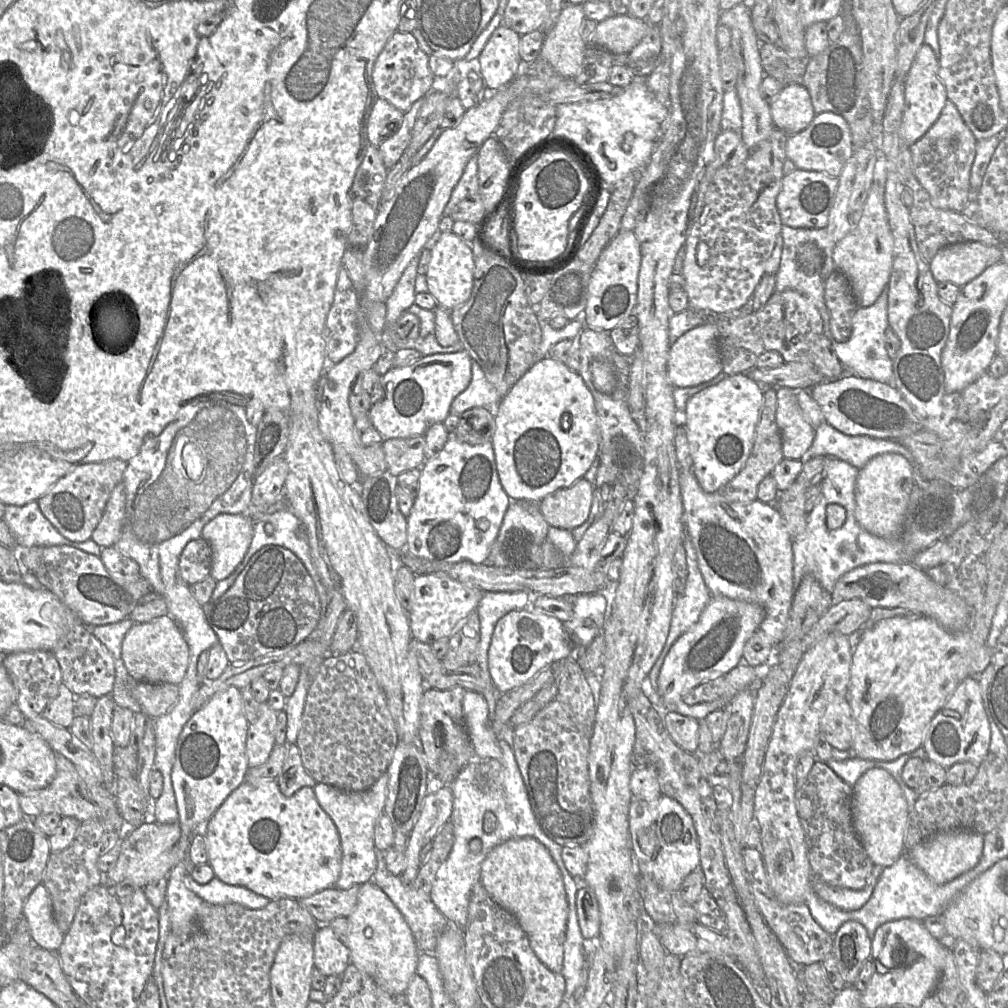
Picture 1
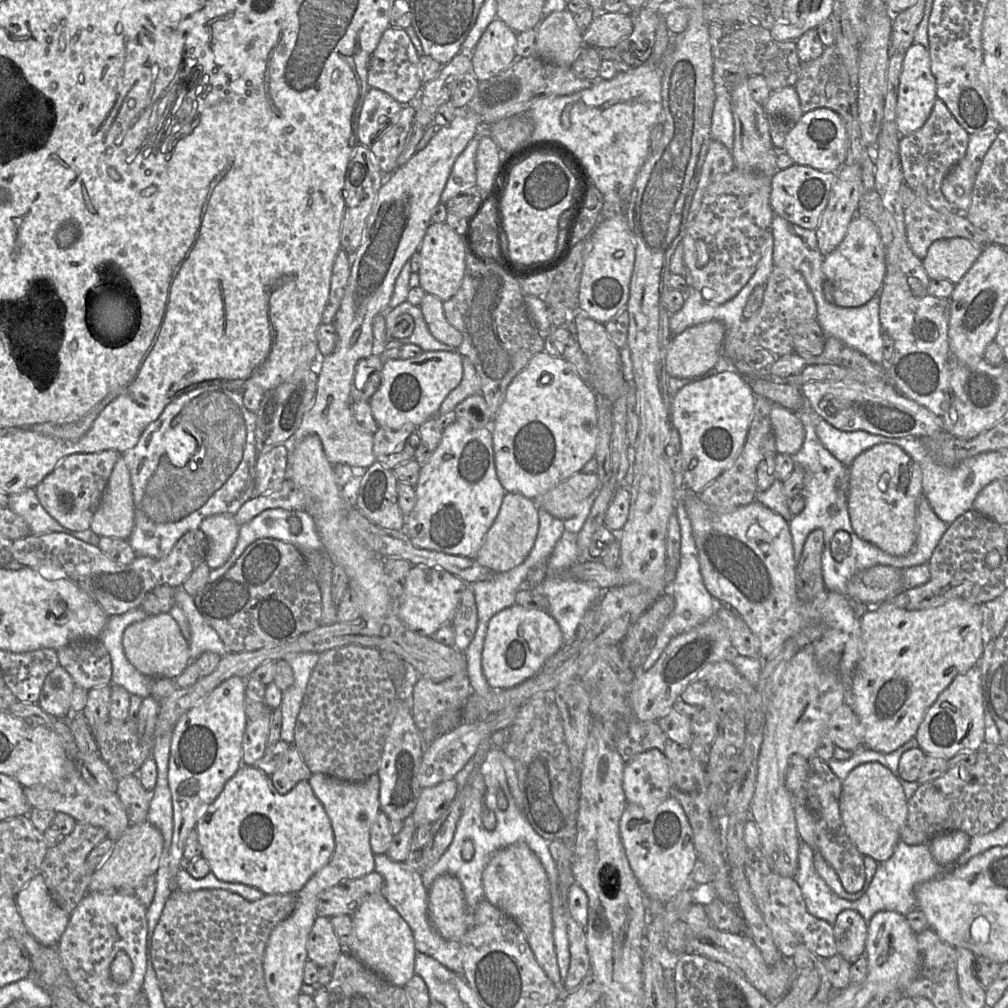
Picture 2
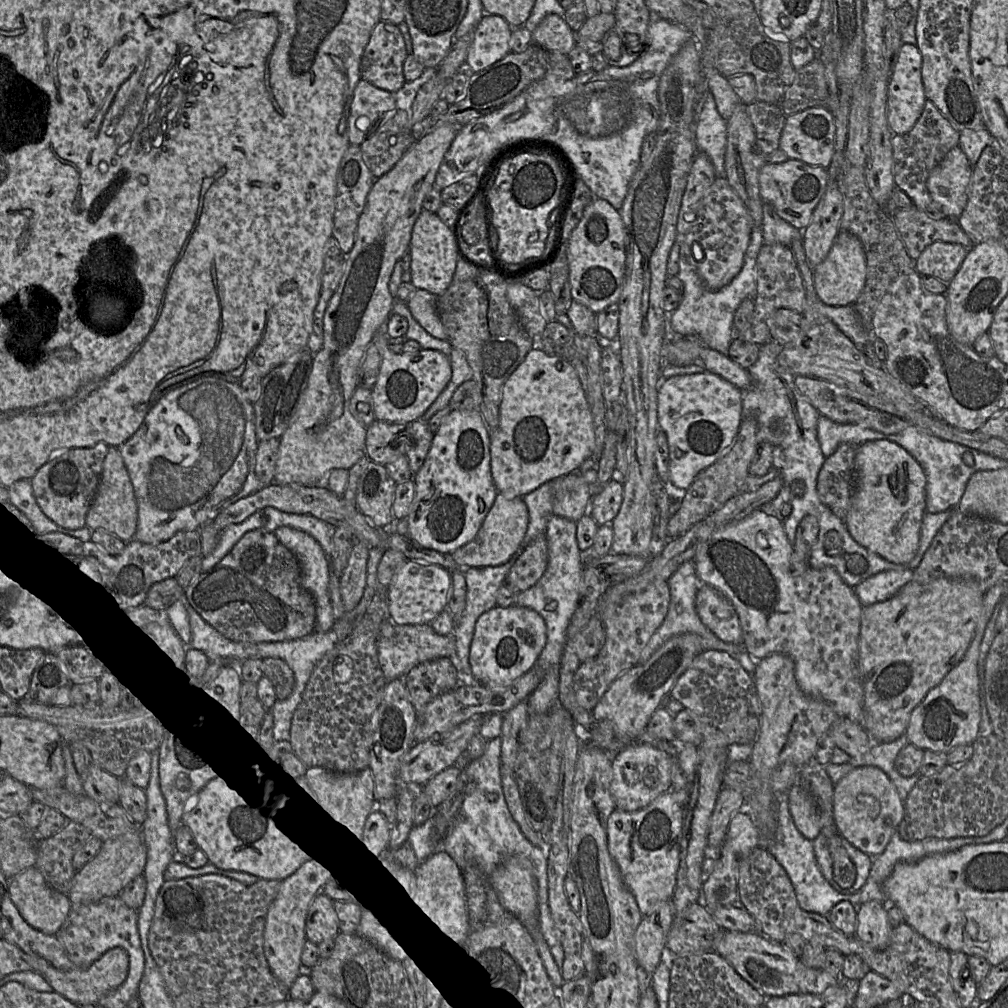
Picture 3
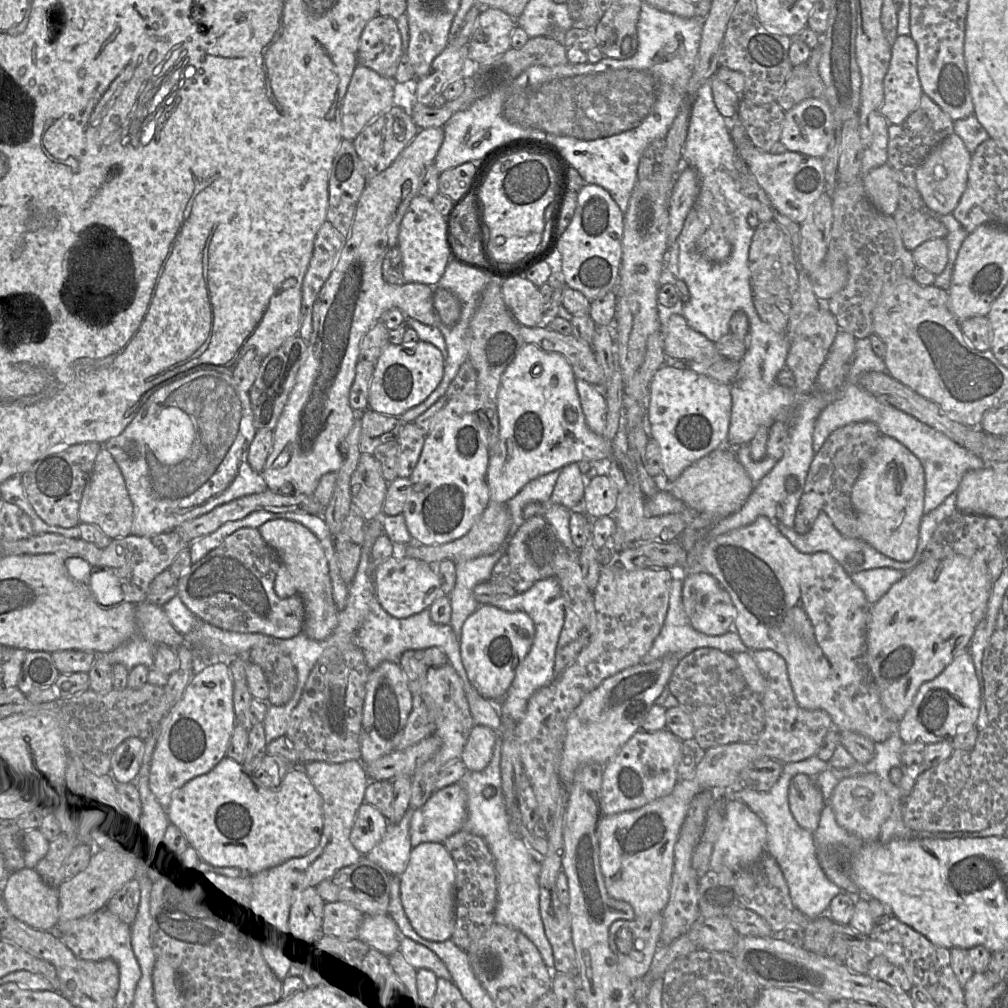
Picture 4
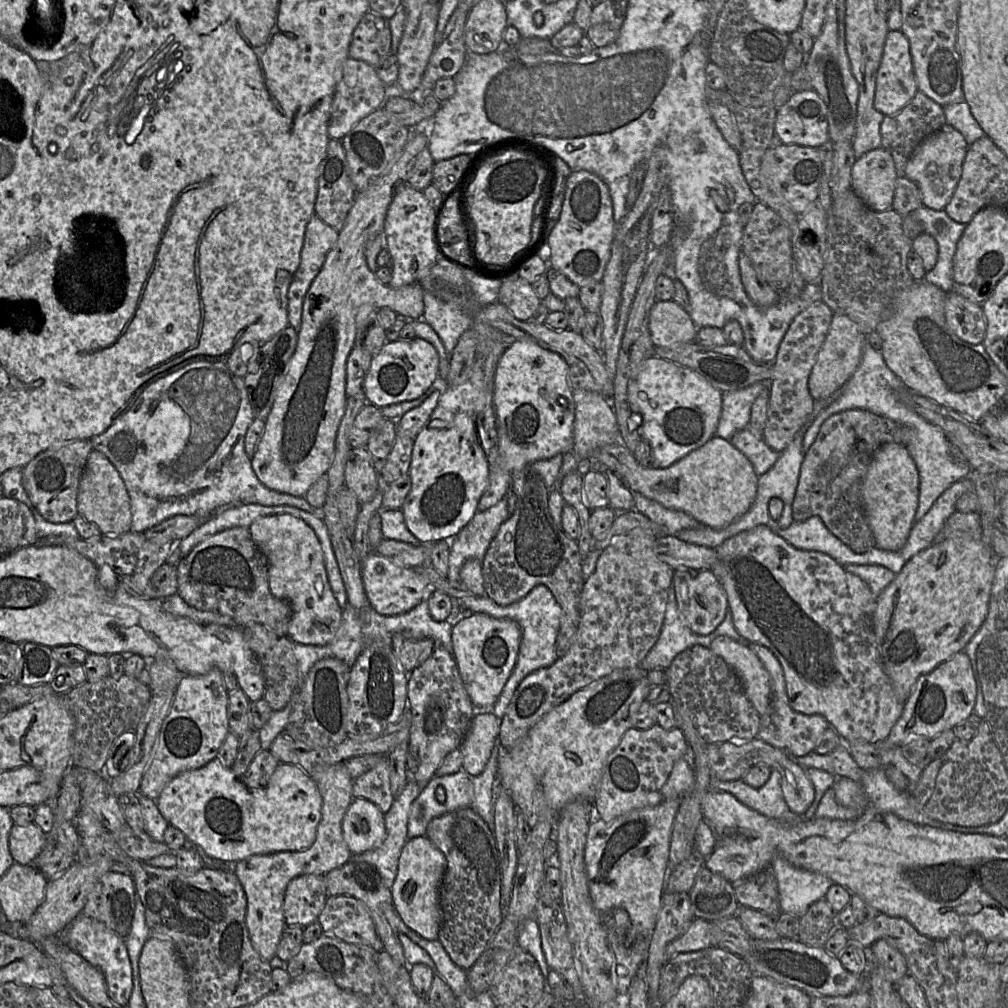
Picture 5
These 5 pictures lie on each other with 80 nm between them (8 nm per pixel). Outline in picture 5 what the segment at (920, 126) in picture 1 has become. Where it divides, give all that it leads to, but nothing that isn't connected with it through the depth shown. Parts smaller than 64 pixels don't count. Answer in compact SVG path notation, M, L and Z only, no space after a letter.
M889 30L877 71L874 107L884 115L896 114L913 99L917 91L909 41L901 30Z

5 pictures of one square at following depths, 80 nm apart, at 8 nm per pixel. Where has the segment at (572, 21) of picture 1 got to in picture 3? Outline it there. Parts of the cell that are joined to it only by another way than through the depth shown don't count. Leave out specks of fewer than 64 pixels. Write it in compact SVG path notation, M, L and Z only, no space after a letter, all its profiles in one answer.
M550 14L533 31L533 42L547 50L568 55L576 46L577 32L570 28L563 17Z

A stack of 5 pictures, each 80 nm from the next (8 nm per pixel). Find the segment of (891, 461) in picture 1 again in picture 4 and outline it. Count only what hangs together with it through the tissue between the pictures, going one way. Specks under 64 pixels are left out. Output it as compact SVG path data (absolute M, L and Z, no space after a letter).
M881 436L863 463L851 493L858 539L893 560L910 561L918 546L924 499L925 474L919 460L894 438Z

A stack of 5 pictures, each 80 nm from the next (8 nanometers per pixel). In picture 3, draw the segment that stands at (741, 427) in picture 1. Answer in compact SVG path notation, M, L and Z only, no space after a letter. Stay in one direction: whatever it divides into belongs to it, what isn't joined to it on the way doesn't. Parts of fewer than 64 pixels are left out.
M710 372L674 375L663 379L658 389L658 420L669 446L669 476L671 482L688 489L696 476L722 457L734 444L742 420L741 389L723 377Z

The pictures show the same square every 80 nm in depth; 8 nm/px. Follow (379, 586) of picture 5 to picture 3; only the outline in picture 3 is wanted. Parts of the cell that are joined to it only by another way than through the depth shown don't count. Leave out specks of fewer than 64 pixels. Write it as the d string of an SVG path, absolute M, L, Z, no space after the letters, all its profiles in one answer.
M407 560L387 588L390 617L401 625L431 624L448 606L451 572L431 563Z

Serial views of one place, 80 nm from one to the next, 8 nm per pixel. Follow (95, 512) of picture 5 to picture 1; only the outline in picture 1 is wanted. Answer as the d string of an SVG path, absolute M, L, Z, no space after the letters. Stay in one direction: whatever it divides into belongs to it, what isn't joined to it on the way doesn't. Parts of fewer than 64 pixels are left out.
M124 482L113 489L104 513L92 533L92 539L102 548L113 546L120 538L126 512Z

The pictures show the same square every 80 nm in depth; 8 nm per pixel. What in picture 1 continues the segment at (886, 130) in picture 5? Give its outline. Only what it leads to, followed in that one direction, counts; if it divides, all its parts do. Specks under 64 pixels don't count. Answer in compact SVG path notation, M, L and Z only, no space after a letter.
M947 101L939 118L917 142L909 146L916 178L929 193L936 208L961 212L972 200L971 168L976 154L976 142L955 104Z

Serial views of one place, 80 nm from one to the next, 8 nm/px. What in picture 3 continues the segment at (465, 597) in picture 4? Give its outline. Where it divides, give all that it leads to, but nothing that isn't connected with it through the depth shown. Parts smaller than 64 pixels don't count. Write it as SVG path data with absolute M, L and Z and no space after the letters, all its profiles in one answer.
M512 558L507 563L499 566L468 567L463 571L463 575L466 580L466 607L459 621L454 624L453 629L453 635L456 639L457 654L462 664L461 685L470 685L476 682L469 664L470 645L474 633L475 623L481 614L497 606L497 591L504 585L505 577L514 560L515 558Z

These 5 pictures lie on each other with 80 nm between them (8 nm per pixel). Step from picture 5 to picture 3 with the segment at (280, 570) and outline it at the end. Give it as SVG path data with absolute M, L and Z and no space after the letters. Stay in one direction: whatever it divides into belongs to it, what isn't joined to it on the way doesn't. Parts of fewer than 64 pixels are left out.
M279 527L273 534L282 545L292 551L296 556L300 568L301 584L314 598L316 610L314 632L326 633L330 631L335 623L335 617L328 589L328 563L323 549L312 536L291 527Z

